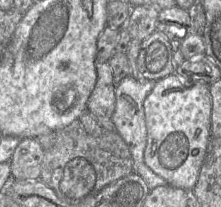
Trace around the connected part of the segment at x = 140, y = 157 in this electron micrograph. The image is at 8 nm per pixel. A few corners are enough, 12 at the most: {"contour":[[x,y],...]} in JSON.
{"contour":[[126,76],[115,87],[112,121],[134,173],[150,190],[168,185],[144,161],[144,100],[155,80]]}

